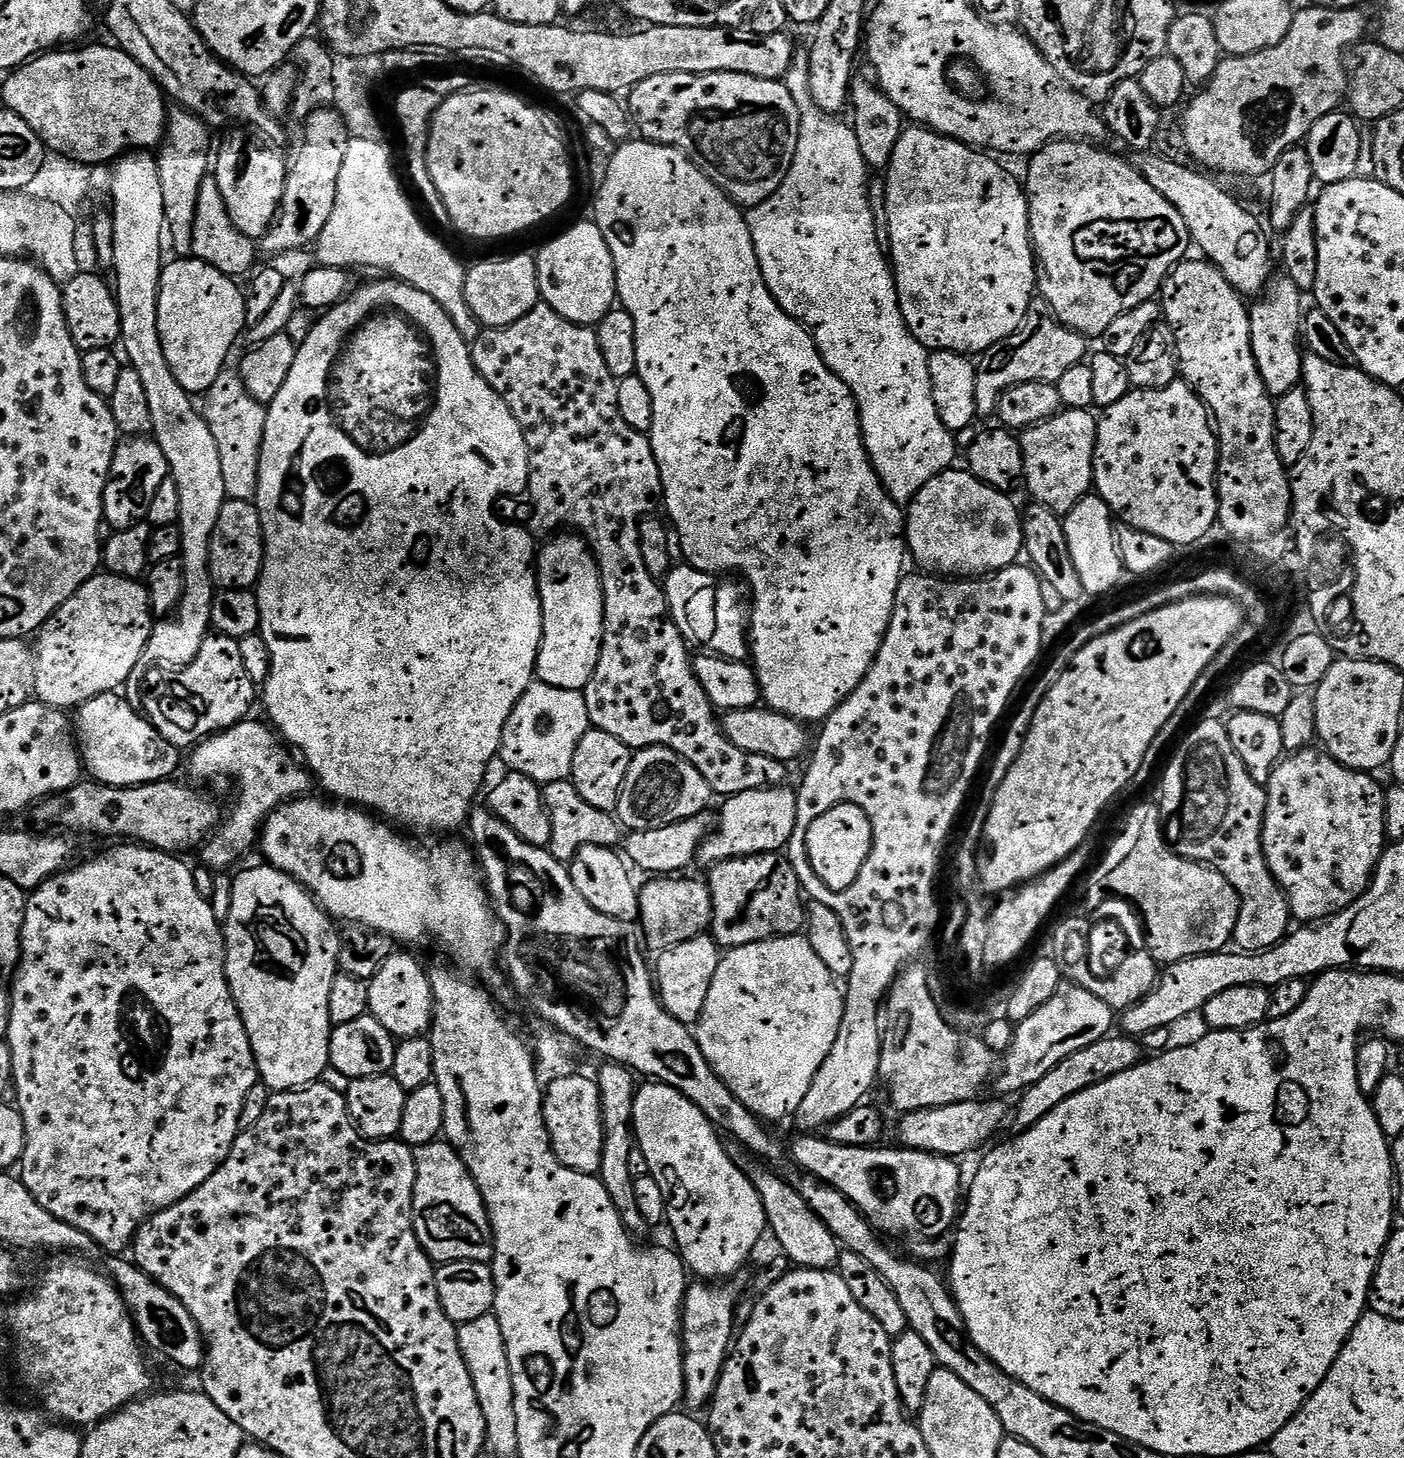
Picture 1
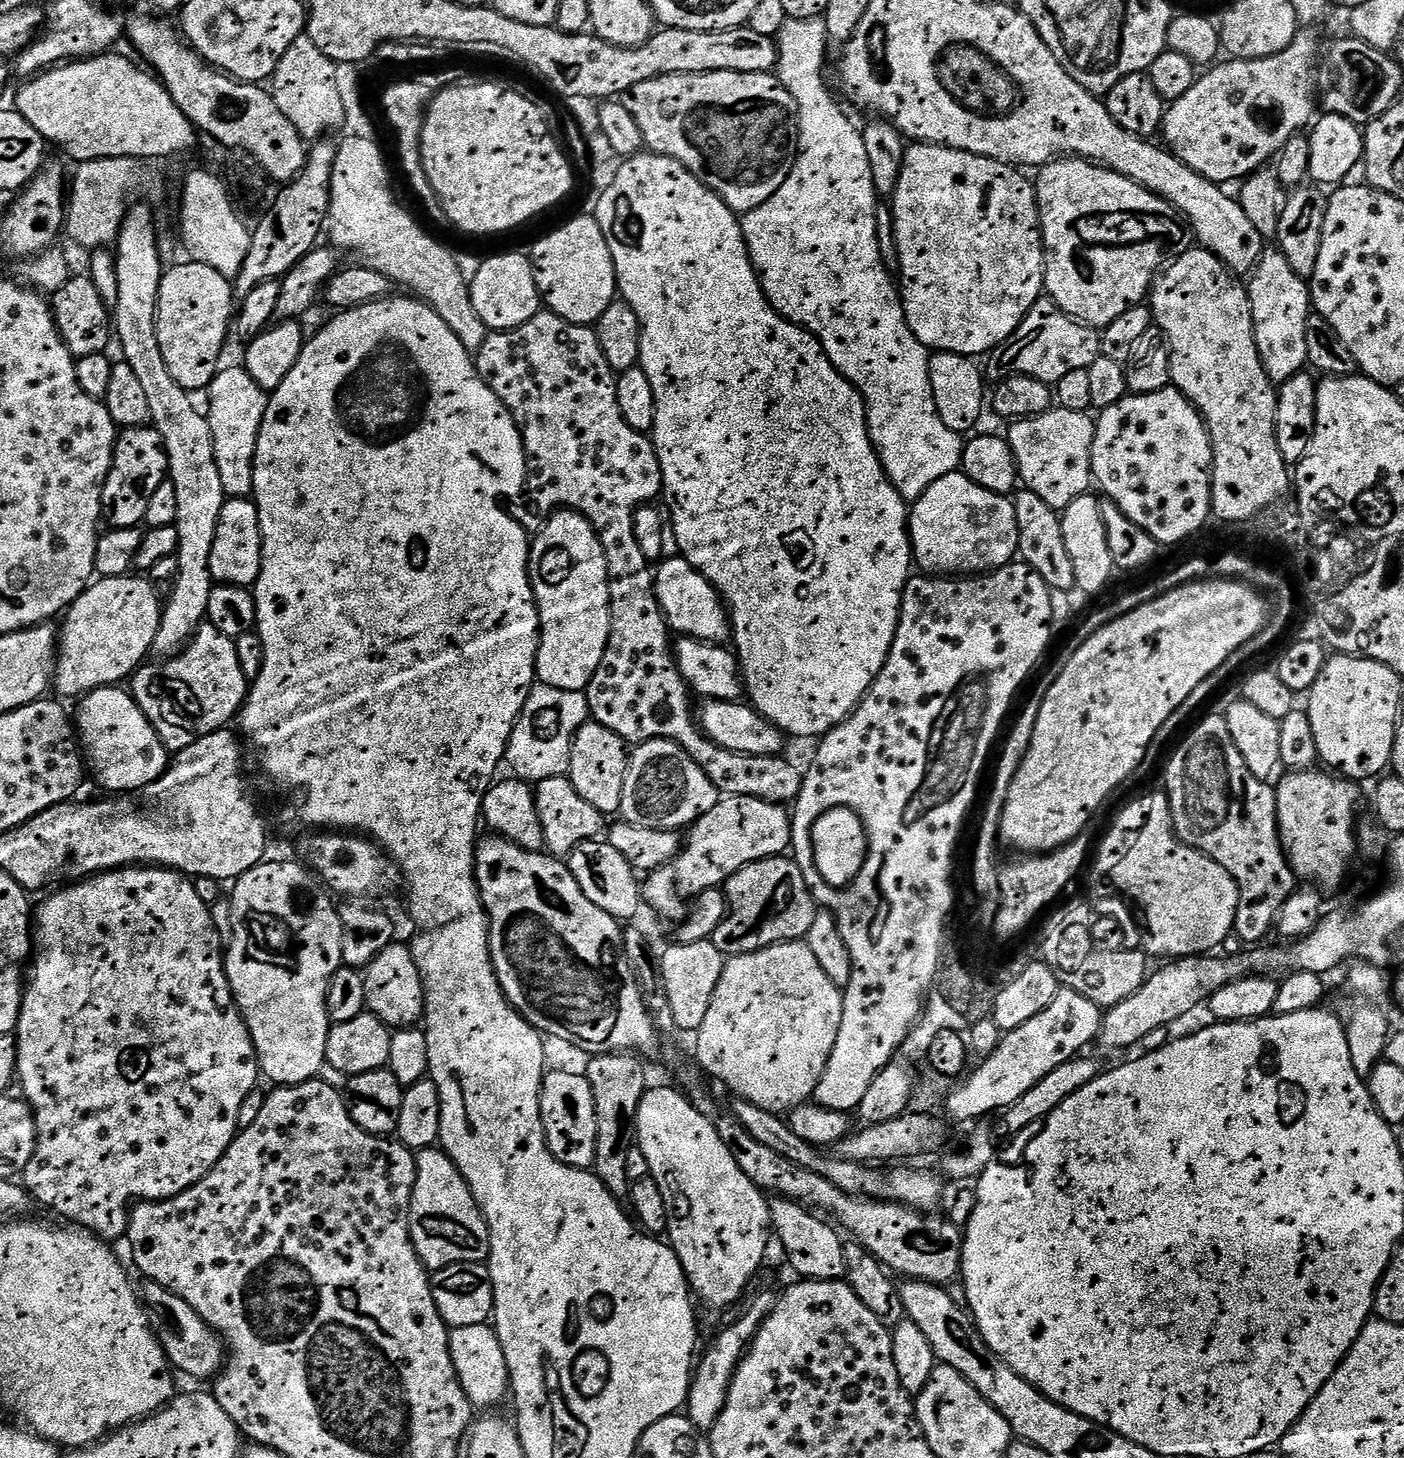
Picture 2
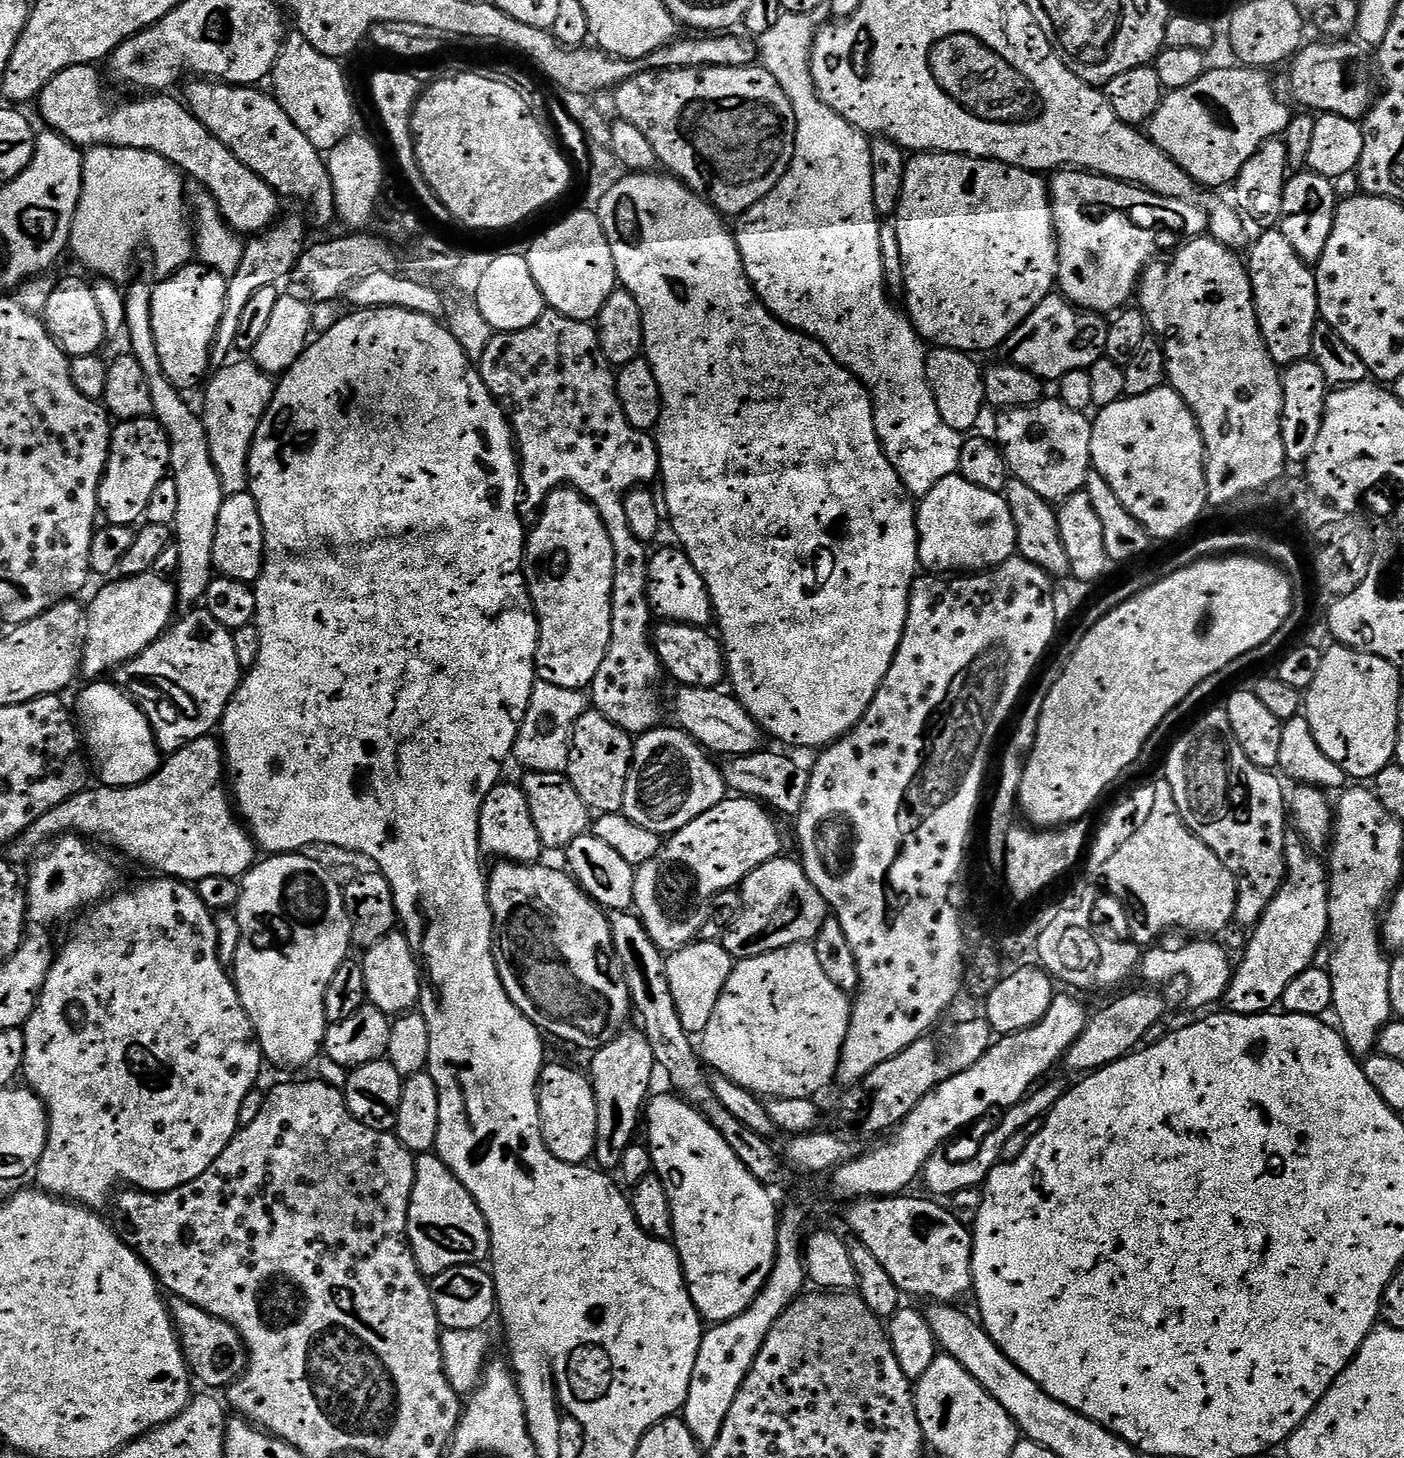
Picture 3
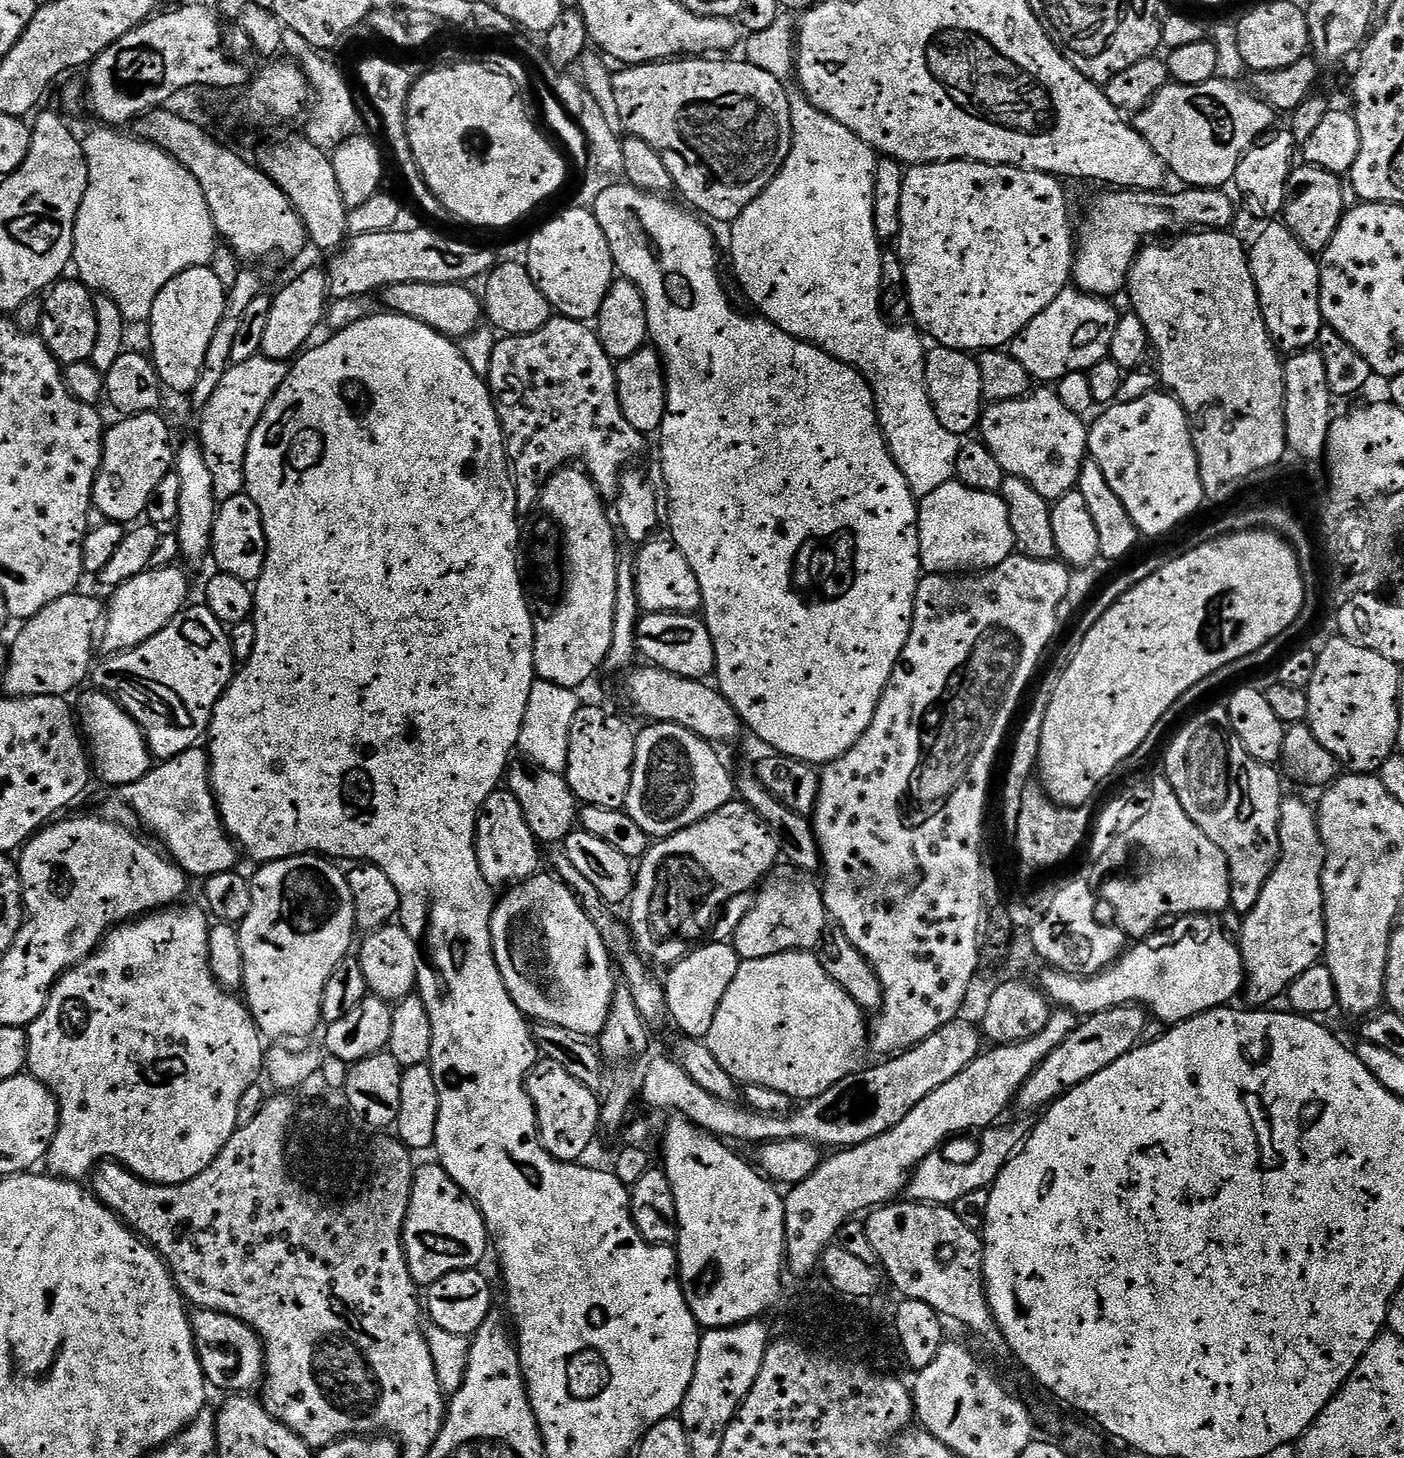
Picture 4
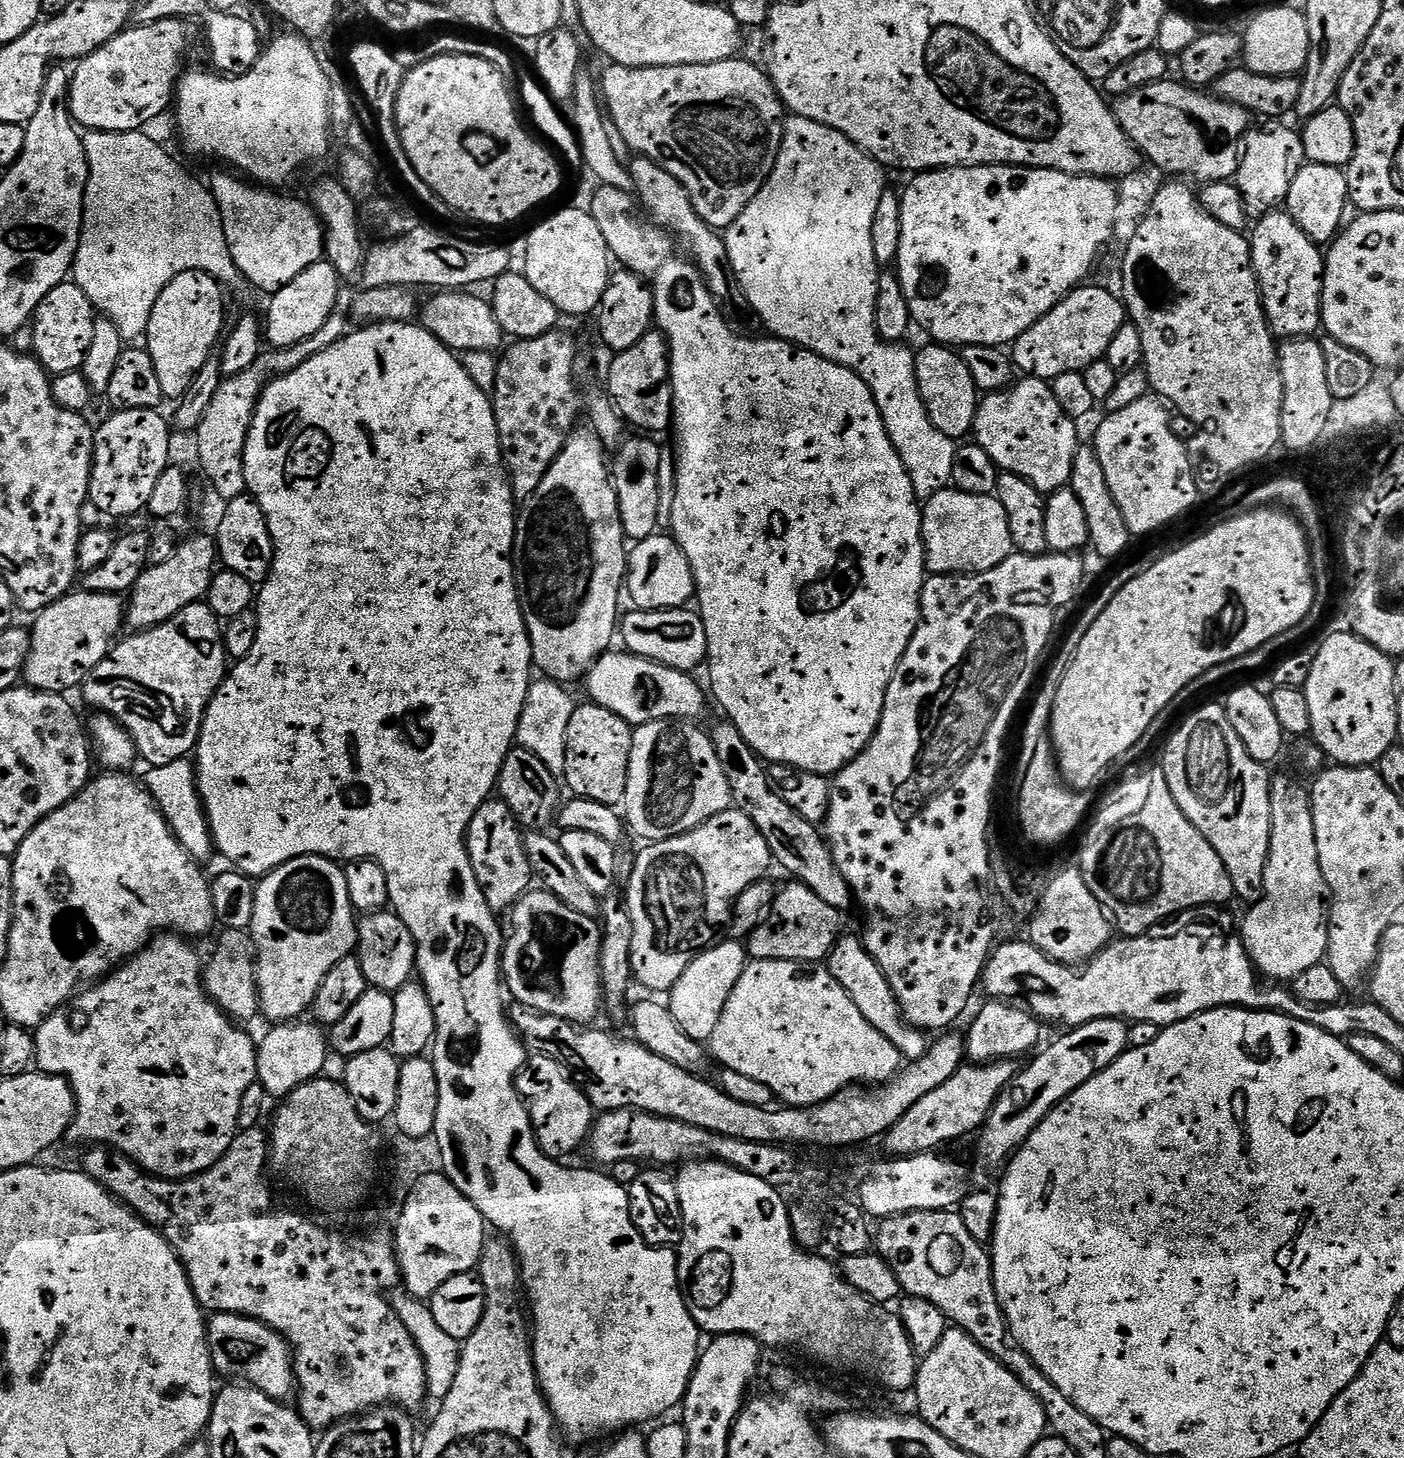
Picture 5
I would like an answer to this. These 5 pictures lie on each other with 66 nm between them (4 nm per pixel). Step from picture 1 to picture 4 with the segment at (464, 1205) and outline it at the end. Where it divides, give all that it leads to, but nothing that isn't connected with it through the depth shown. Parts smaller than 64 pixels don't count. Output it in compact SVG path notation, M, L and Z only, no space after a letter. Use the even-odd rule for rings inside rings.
M439 1163L417 1167L404 1223L404 1253L417 1285L427 1286L438 1282L438 1278L446 1278L451 1272L476 1268L487 1252L490 1252L488 1228L484 1225L484 1215L475 1204Z

